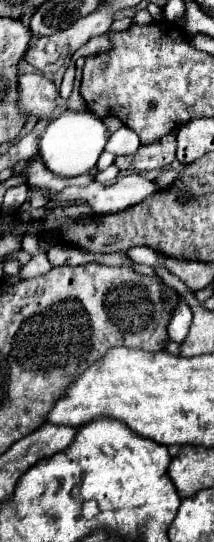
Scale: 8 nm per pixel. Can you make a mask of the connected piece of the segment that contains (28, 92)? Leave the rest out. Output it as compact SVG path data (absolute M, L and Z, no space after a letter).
M44 74L18 76L20 86L20 112L26 120L52 118L58 98L58 88Z

